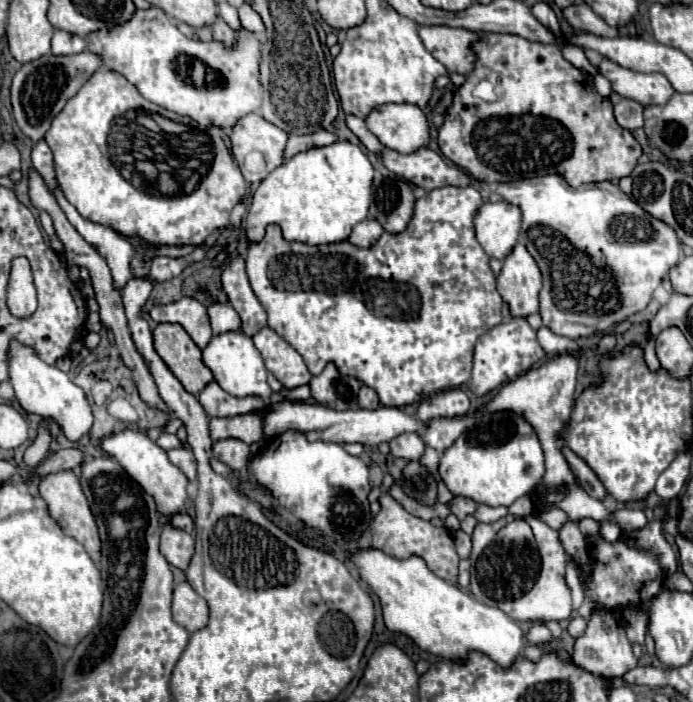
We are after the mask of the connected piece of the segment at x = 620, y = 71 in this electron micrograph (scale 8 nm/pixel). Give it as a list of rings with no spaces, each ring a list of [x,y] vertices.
[[[602,59],[598,71],[610,81],[612,91],[630,97],[644,107],[664,105],[674,95],[674,87],[662,73],[638,73],[610,59]]]

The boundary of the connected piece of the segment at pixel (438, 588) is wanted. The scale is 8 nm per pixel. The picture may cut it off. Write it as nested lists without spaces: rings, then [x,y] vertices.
[[[368,549],[352,555],[360,577],[380,597],[386,627],[408,635],[420,649],[450,661],[466,661],[470,651],[488,655],[492,661],[508,669],[522,655],[524,633],[514,619],[502,609],[488,607],[456,585],[436,577],[420,557],[394,559],[382,551]]]

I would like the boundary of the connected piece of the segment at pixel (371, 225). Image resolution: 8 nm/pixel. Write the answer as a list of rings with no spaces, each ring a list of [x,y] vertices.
[[[366,219],[366,221],[360,221],[358,225],[354,225],[352,235],[350,235],[348,241],[354,243],[356,247],[366,249],[366,247],[374,245],[380,239],[382,233],[384,233],[384,229],[382,229],[382,225],[378,225],[378,221]]]

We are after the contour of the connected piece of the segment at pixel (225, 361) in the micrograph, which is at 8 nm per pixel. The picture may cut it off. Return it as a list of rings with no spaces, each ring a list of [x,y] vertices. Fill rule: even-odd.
[[[224,333],[224,335],[216,335],[212,337],[212,341],[208,343],[208,347],[202,351],[202,361],[206,363],[206,367],[212,371],[214,379],[218,381],[218,385],[234,395],[234,397],[262,397],[264,401],[270,401],[272,389],[266,383],[266,367],[264,361],[258,353],[258,349],[254,349],[254,343],[250,337],[246,337],[244,333]]]

